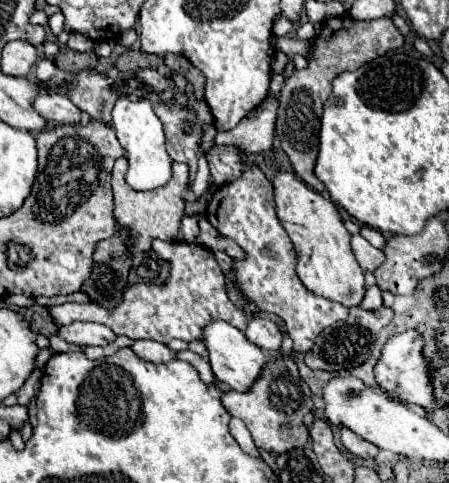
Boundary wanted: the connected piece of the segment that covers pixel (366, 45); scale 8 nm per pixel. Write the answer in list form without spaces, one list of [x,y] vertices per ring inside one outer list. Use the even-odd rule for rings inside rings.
[[[349,16],[329,18],[323,22],[321,34],[315,38],[315,44],[309,54],[309,66],[305,70],[295,70],[281,90],[279,100],[279,118],[277,118],[277,134],[281,140],[281,148],[289,156],[294,172],[305,184],[318,193],[325,191],[325,186],[314,175],[314,167],[319,150],[319,126],[323,102],[329,98],[331,82],[337,74],[347,70],[357,70],[361,64],[383,56],[389,50],[397,50],[403,46],[403,34],[393,24],[391,18],[379,18],[369,22],[355,22]]]

